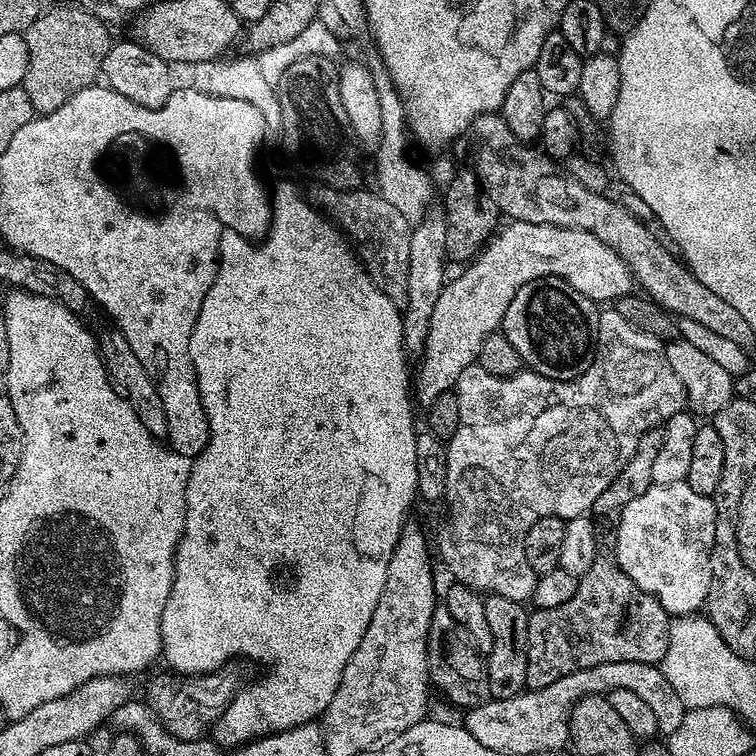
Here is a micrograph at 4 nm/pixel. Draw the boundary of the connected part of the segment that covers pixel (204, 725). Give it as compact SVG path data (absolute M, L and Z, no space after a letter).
M221 670L201 676L186 676L183 674L167 674L156 676L148 684L146 703L159 716L160 721L174 734L174 738L183 740L199 740L209 731L210 725L227 708L232 697L240 691L242 681L236 672Z

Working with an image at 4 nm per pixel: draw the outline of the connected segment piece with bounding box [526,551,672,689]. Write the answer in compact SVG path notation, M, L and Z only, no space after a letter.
M601 551L594 558L594 566L586 570L584 576L578 579L578 590L570 602L565 602L563 606L554 606L553 608L535 609L528 617L528 661L526 662L526 685L529 689L545 688L550 686L550 682L558 682L558 678L566 678L566 674L574 674L578 670L586 670L594 666L602 666L610 662L642 662L643 664L659 665L666 654L666 646L670 646L670 630L672 625L668 611L658 603L658 601L648 592L642 591L629 576L621 570L620 565L616 563L615 555L611 551Z

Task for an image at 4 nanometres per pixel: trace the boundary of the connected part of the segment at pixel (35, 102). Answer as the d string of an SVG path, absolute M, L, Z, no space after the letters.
M45 7L35 22L23 33L30 54L23 82L25 94L30 98L36 114L53 112L65 104L74 94L97 83L100 63L112 47L113 37L108 37L109 25L85 8Z

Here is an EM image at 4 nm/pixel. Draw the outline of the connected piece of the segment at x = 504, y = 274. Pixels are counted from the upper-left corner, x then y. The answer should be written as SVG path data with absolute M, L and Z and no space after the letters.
M514 220L505 225L505 228L503 225L484 245L479 255L465 267L469 268L461 276L456 276L453 280L451 277L445 283L442 294L434 306L434 314L430 314L426 342L418 356L420 369L417 372L415 369L414 372L414 396L419 403L421 400L421 405L426 406L434 402L438 394L455 389L456 380L462 374L462 370L477 363L482 342L486 342L489 334L503 325L506 306L510 306L514 294L518 294L518 290L526 286L526 282L545 278L564 280L570 286L574 286L574 290L586 294L586 298L597 302L615 302L633 291L632 272L626 266L626 262L622 262L622 258L618 258L618 254L614 254L614 250L610 250L606 242L594 238L594 234L581 228L563 228L553 224L535 224L521 220Z

